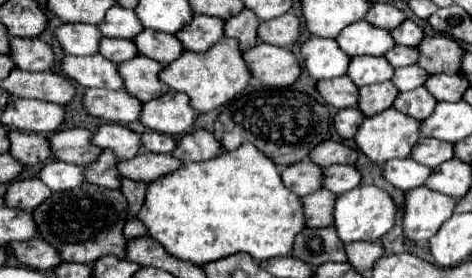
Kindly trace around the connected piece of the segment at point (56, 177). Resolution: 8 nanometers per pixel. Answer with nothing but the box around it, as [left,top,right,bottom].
[36,160,84,192]

